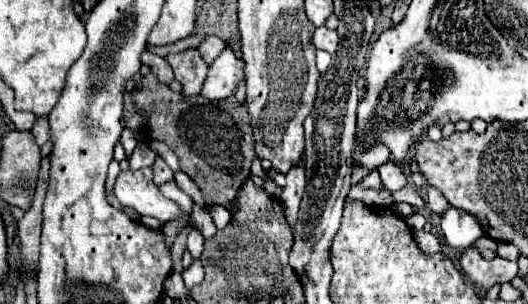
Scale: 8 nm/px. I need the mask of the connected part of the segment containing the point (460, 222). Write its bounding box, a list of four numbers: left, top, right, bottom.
[440,206,482,252]

